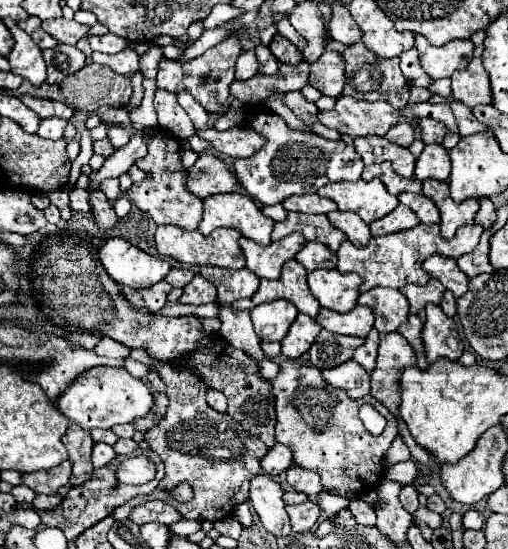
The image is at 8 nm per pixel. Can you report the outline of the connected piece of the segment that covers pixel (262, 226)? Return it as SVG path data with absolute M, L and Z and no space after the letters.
M225 193L225 195L211 195L203 199L203 219L199 223L199 231L209 235L217 227L231 227L237 229L243 237L259 243L269 245L273 221L261 213L261 209L251 201L247 195L239 193Z

